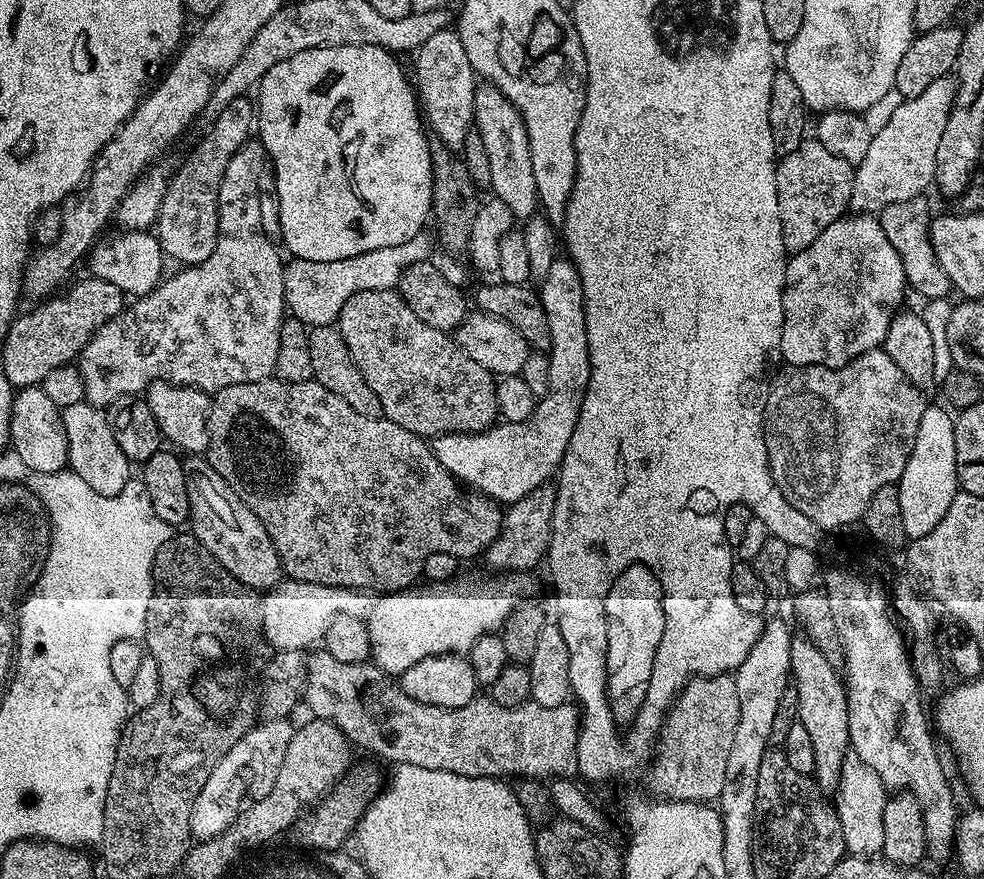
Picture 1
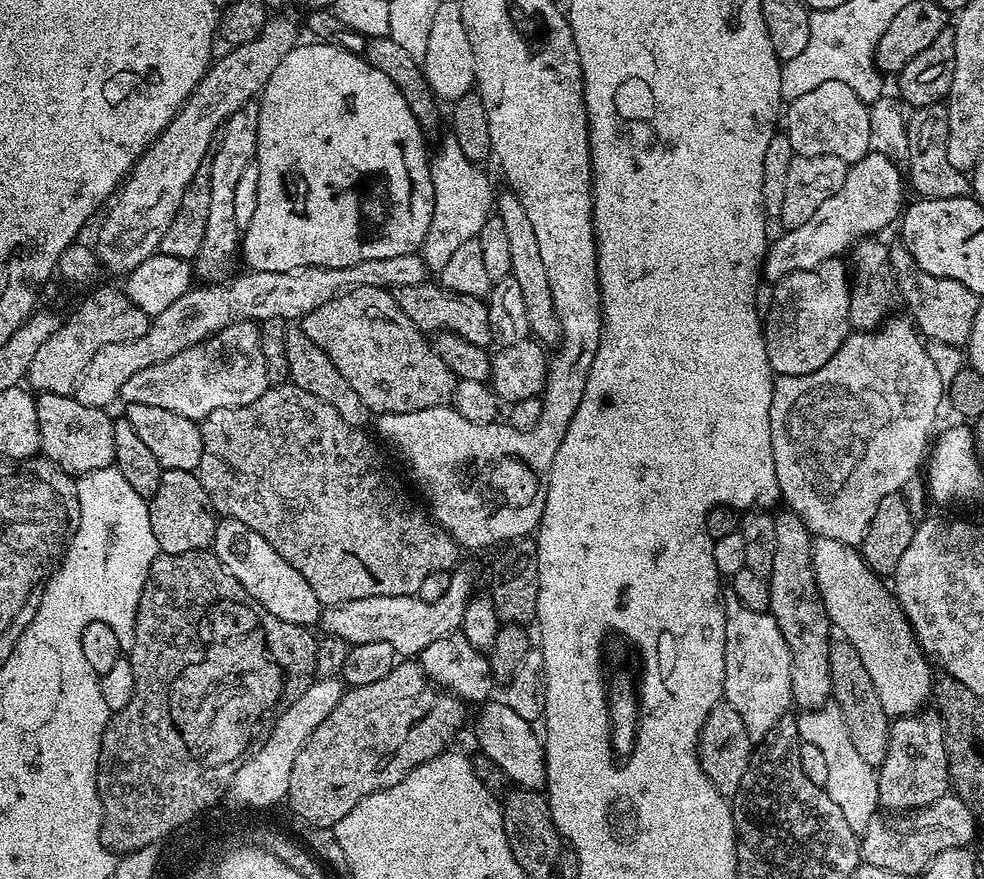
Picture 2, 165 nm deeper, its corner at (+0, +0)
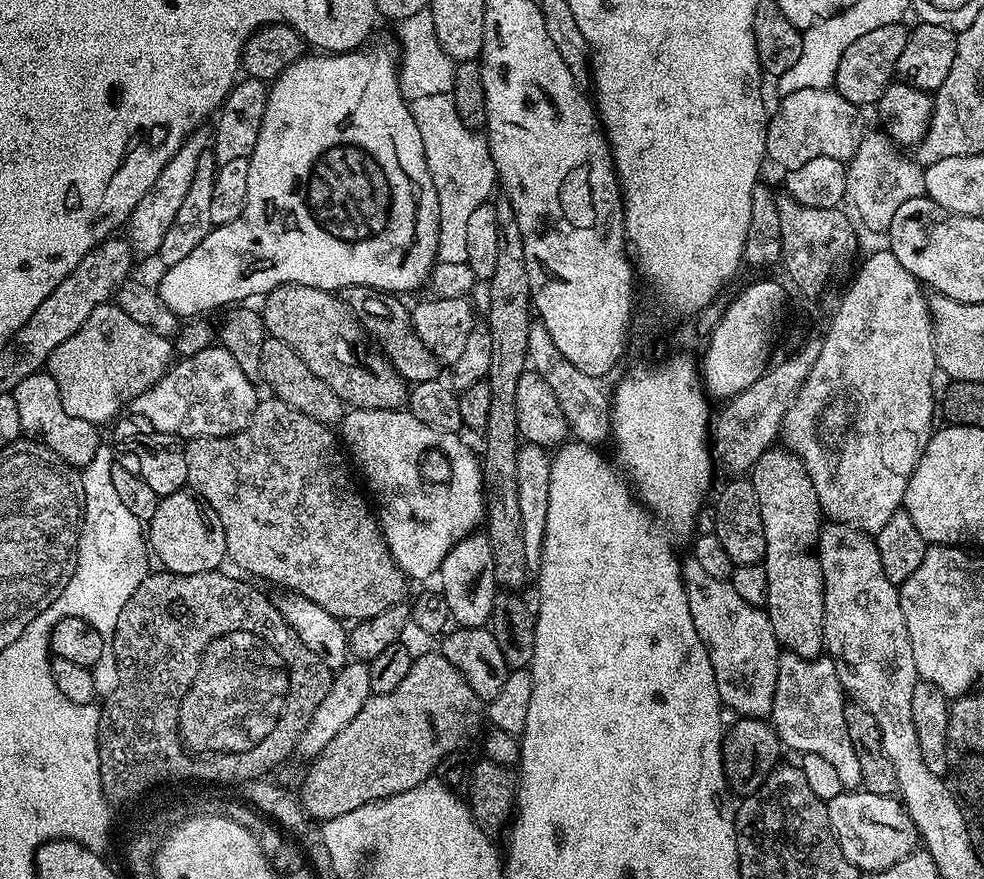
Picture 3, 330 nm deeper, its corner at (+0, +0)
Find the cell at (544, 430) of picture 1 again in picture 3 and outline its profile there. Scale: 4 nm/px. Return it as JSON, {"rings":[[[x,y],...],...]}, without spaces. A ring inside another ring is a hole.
{"rings":[[[400,408],[349,409],[340,419],[338,436],[366,478],[374,496],[372,500],[381,535],[396,564],[413,581],[437,575],[449,550],[462,537],[471,535],[487,513],[483,467],[477,453],[475,456],[459,433],[426,426],[411,411]]]}

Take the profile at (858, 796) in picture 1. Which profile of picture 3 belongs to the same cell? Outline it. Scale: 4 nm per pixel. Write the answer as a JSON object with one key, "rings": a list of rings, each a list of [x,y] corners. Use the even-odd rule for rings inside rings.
{"rings":[[[793,652],[781,655],[770,717],[781,745],[788,747],[789,744],[796,754],[809,752],[826,758],[838,774],[841,789],[856,790],[861,787],[862,766],[858,766],[858,754],[854,750],[854,742],[850,742],[845,703],[846,693],[831,656],[821,654],[815,660],[807,660]]]}

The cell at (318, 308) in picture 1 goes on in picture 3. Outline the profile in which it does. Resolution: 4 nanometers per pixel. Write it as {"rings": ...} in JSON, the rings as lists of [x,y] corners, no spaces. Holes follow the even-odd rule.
{"rings":[[[451,92],[414,98],[410,102],[412,117],[422,134],[422,146],[426,154],[426,166],[438,194],[440,229],[436,255],[442,262],[466,264],[466,229],[468,220],[478,206],[489,203],[492,187],[497,187],[496,167],[490,158],[487,135],[475,128],[467,128],[458,118],[458,106],[454,106]]]}

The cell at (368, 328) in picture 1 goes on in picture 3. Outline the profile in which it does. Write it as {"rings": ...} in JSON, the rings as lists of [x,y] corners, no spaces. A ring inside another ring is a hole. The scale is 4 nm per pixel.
{"rings":[[[283,284],[281,288],[275,288],[267,293],[262,303],[264,303],[262,317],[265,333],[289,344],[298,354],[298,358],[302,358],[302,362],[306,362],[306,366],[310,366],[310,370],[314,370],[314,374],[318,374],[318,378],[322,378],[322,382],[326,382],[326,386],[330,386],[345,405],[352,408],[399,409],[407,401],[409,385],[393,370],[383,355],[375,351],[372,353],[363,344],[366,333],[339,295],[323,292],[314,286]]]}

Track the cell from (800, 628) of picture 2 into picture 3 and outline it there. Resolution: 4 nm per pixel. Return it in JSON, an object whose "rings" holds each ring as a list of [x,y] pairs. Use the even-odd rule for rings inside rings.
{"rings":[[[783,446],[767,448],[750,469],[754,494],[758,494],[758,510],[762,514],[762,526],[766,534],[766,550],[762,561],[766,570],[768,602],[766,611],[776,640],[784,652],[793,652],[807,660],[815,660],[825,651],[824,646],[824,579],[816,544],[820,541],[822,513],[818,494],[814,494],[814,482],[806,474],[806,466]]]}

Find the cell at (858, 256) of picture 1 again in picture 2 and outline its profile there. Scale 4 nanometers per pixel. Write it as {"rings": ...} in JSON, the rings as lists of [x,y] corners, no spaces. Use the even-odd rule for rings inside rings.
{"rings":[[[839,259],[826,261],[820,268],[798,270],[786,274],[784,278],[773,283],[772,301],[768,304],[768,316],[763,317],[762,331],[766,342],[766,354],[770,358],[770,366],[776,376],[797,376],[798,374],[814,374],[814,370],[822,370],[830,358],[842,346],[842,342],[850,335],[848,311],[850,310],[850,272],[840,265]]]}

